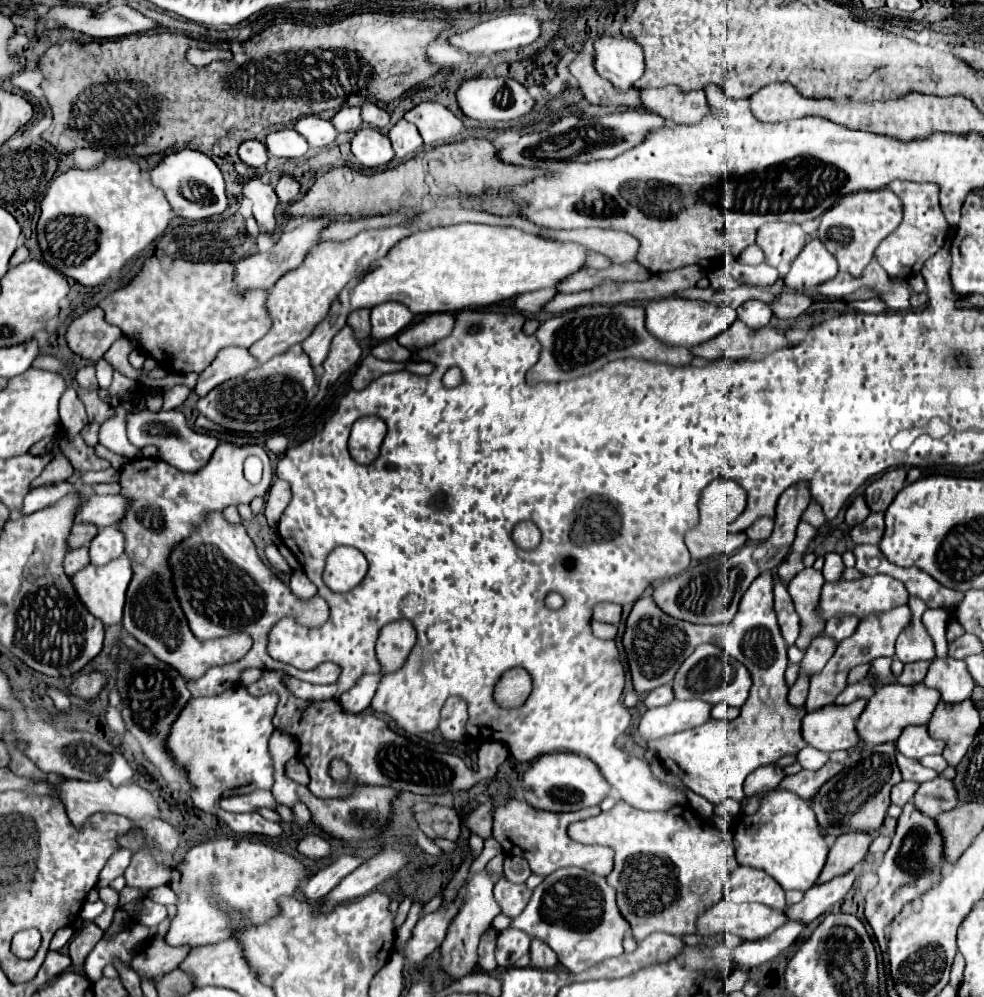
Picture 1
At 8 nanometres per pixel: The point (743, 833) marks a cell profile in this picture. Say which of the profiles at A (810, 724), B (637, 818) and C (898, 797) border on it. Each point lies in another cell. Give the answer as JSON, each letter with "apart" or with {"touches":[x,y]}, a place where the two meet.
{"A":"apart","B":{"touches":[734,851]},"C":"apart"}

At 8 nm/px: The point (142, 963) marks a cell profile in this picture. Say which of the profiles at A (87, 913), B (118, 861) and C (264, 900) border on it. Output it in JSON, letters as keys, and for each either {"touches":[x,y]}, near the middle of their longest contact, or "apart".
{"A":"apart","B":"apart","C":{"touches":[167,942]}}

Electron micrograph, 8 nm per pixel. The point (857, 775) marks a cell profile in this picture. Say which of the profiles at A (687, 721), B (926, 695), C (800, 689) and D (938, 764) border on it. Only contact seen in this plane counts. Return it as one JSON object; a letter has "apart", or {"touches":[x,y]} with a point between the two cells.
{"A":"apart","B":{"touches":[878,744]},"C":"apart","D":"apart"}

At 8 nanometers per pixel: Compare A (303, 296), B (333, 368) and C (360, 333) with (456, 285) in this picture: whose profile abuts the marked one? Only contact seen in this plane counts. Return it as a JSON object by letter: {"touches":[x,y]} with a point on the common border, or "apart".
{"A":{"touches":[351,280]},"B":{"touches":[329,345]},"C":{"touches":[353,311]}}

